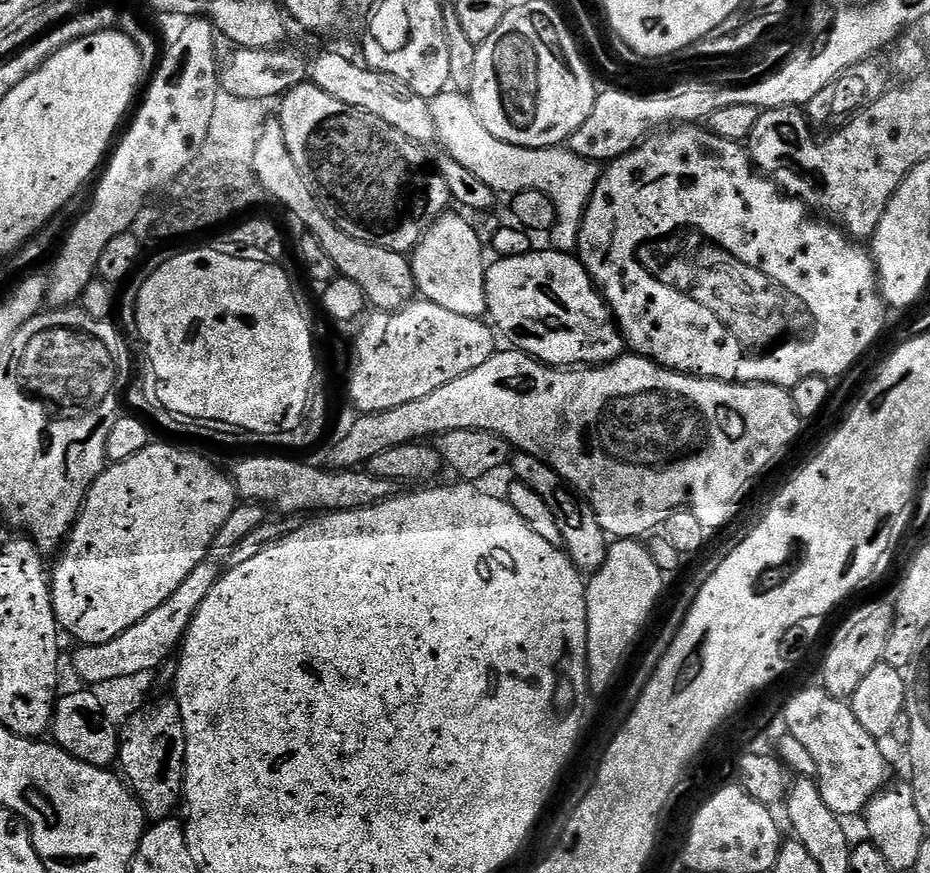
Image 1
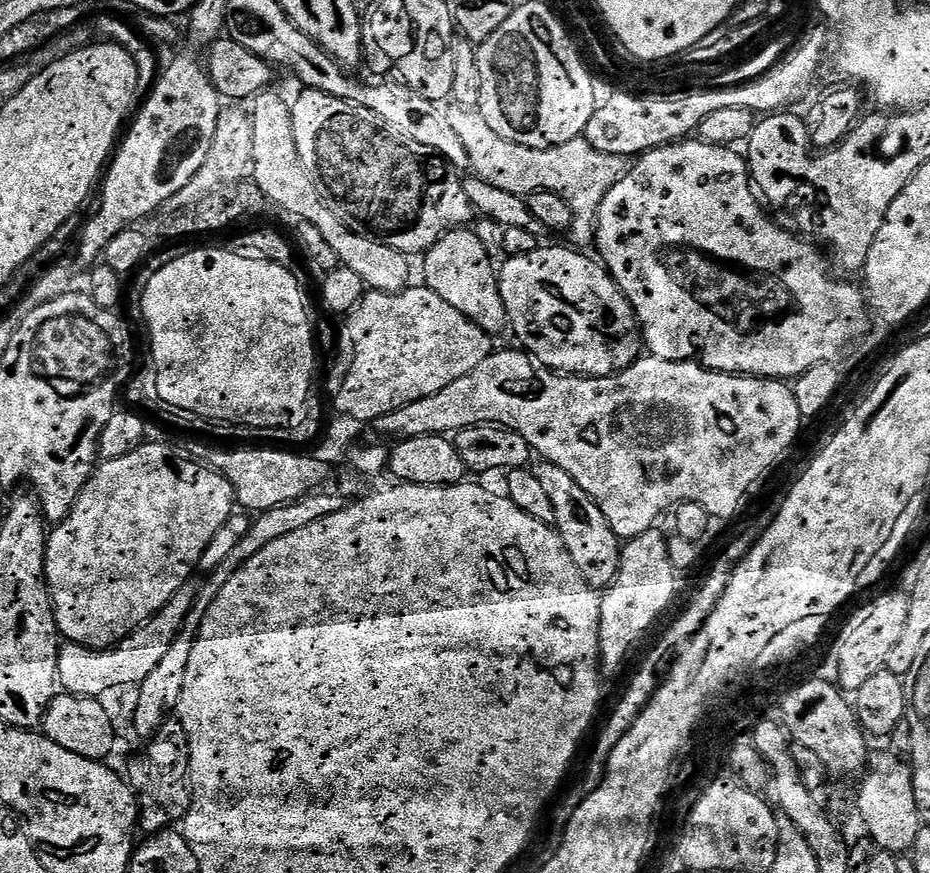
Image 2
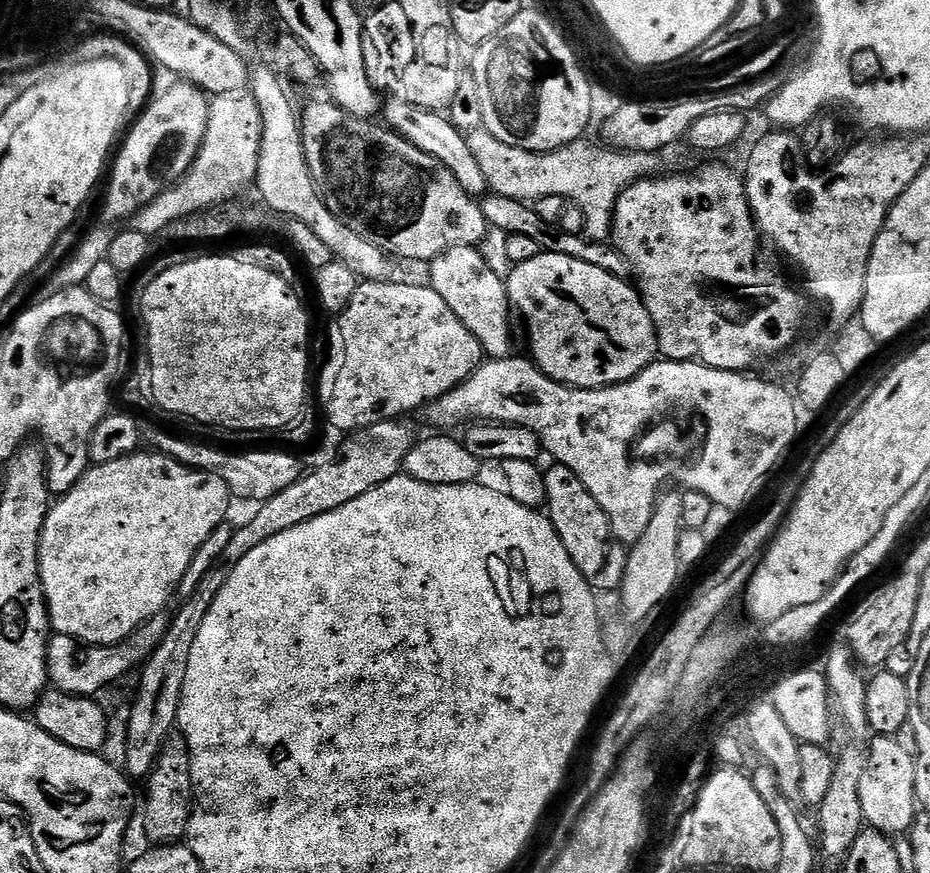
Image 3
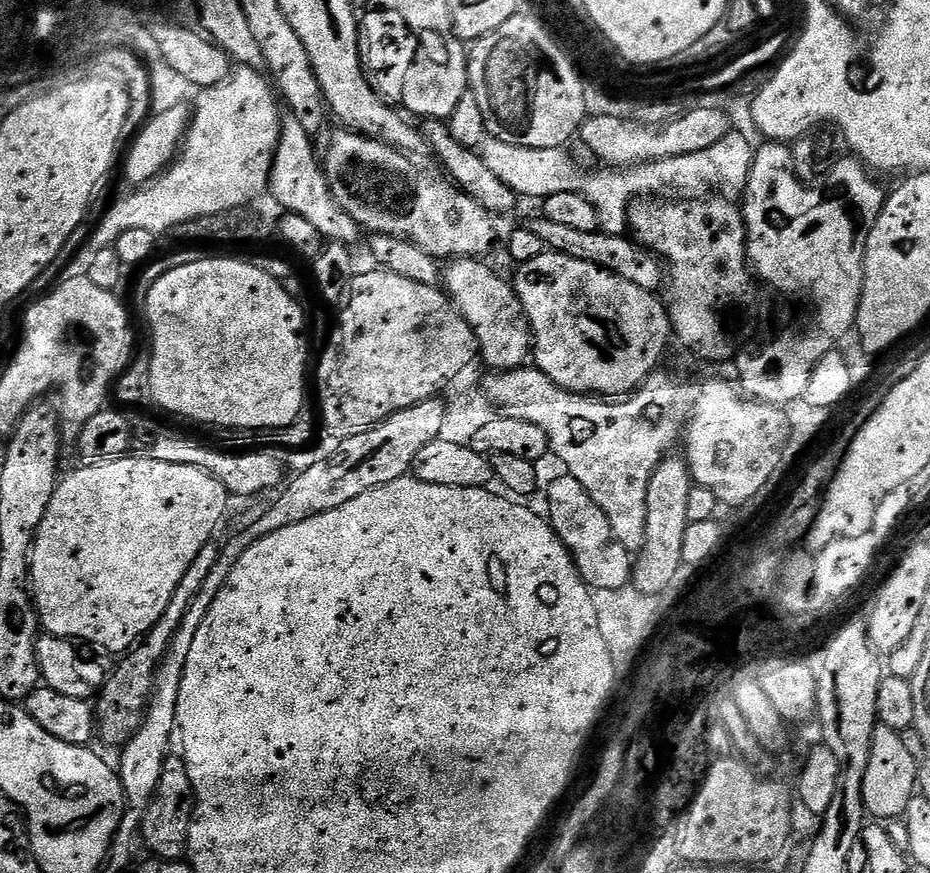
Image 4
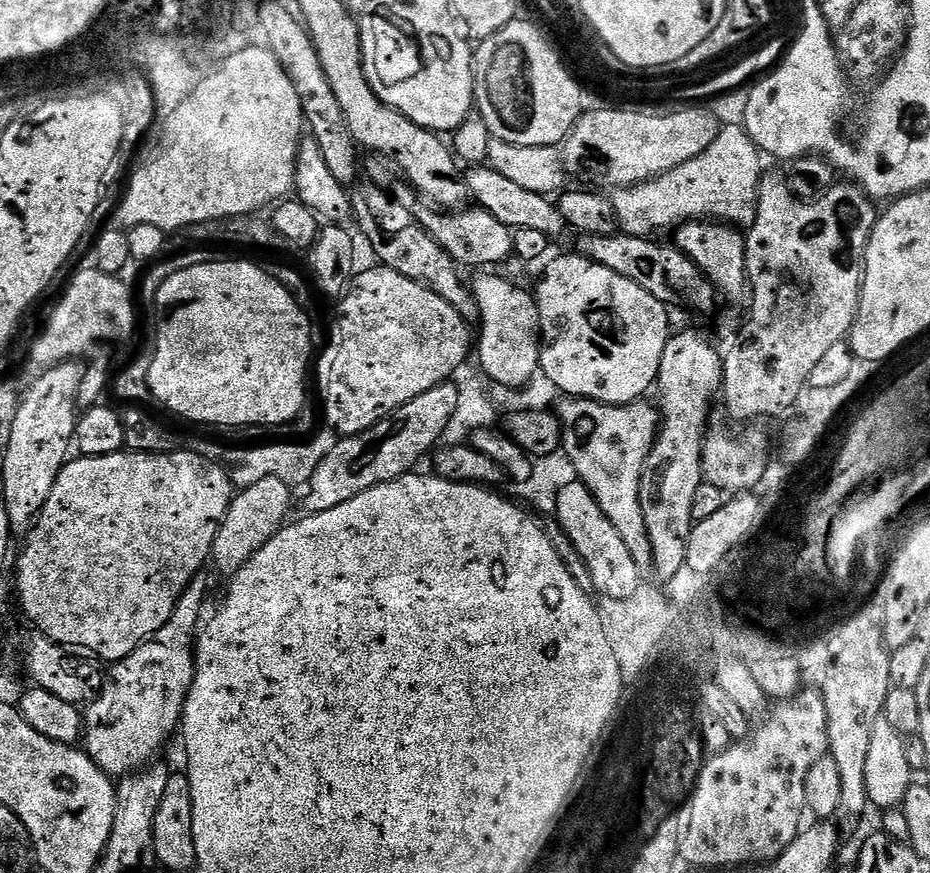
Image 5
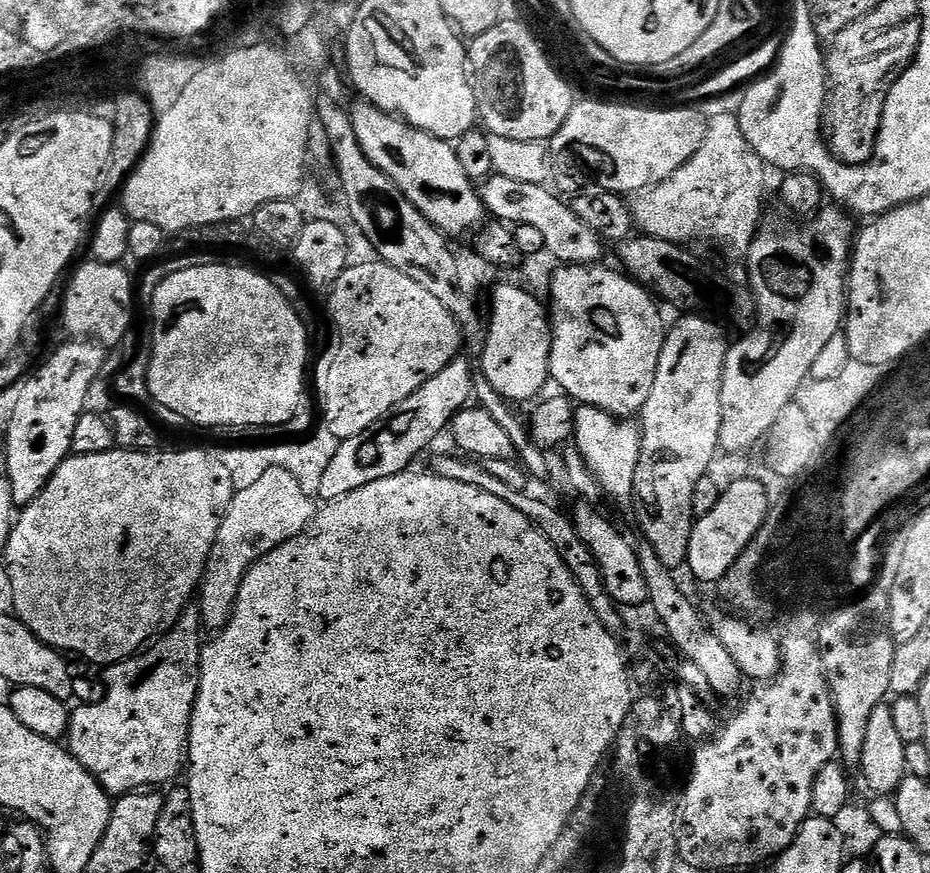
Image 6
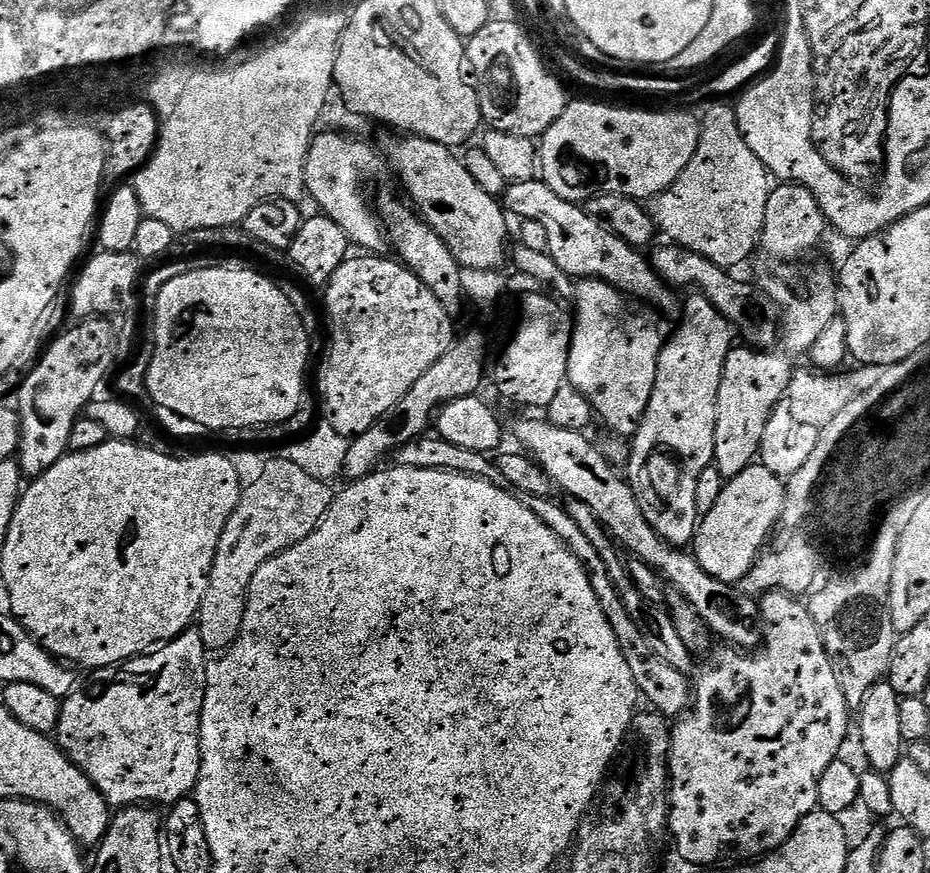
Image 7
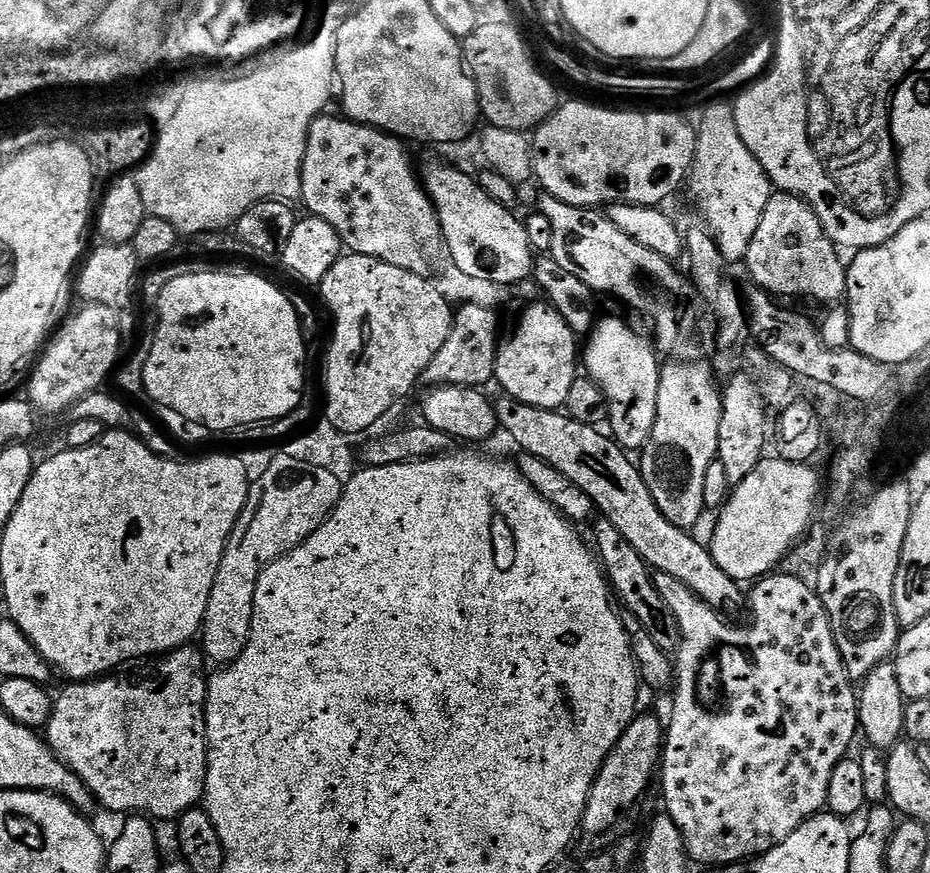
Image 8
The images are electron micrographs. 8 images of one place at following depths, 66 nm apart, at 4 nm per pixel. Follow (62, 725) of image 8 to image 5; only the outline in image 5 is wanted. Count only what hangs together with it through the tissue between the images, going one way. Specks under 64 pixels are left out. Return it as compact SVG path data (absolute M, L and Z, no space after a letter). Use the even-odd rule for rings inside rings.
M197 578L188 585L188 588L182 594L182 598L174 606L174 614L170 618L170 622L166 622L166 626L162 626L162 630L158 630L151 638L139 644L130 655L121 660L115 661L111 665L112 668L108 672L108 681L103 681L102 687L99 689L95 700L87 705L86 711L83 713L84 717L84 735L82 737L83 751L87 752L89 758L94 761L102 769L103 772L108 773L113 778L123 778L131 773L133 770L139 769L141 766L147 765L149 762L155 761L156 755L164 748L164 743L171 738L172 735L177 735L178 729L181 727L184 719L184 703L188 698L188 692L192 688L192 683L196 677L196 653L194 651L198 639L198 629L201 627L202 619L200 615L204 612L204 599L208 596L208 584L204 578Z

